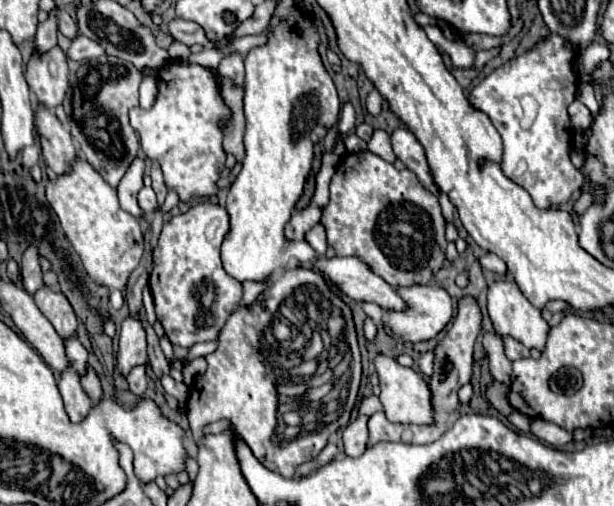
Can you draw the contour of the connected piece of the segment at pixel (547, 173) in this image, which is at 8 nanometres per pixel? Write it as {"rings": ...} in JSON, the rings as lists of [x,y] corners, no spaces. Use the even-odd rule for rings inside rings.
{"rings":[[[548,34],[530,50],[510,58],[504,66],[494,70],[468,96],[472,108],[484,112],[502,136],[502,172],[528,190],[540,210],[566,204],[586,182],[586,174],[570,160],[572,122],[568,106],[578,96],[578,74],[576,78],[574,74],[574,46],[564,36]],[[526,94],[538,102],[538,116],[530,128],[522,128],[524,110],[520,98]]]}

